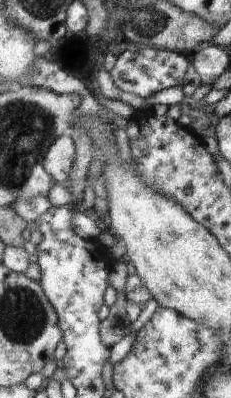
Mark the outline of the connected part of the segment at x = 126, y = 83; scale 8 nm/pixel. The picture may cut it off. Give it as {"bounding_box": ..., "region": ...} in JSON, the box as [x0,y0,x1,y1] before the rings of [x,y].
{"bounding_box":[111,47,191,99],"region":[[[145,47],[140,51],[121,51],[119,59],[111,71],[115,84],[123,92],[132,92],[137,96],[150,99],[156,93],[165,91],[171,84],[186,83],[185,75],[191,67],[187,55],[172,50]]]}

